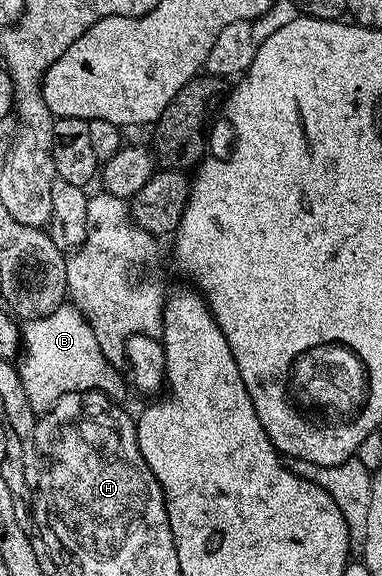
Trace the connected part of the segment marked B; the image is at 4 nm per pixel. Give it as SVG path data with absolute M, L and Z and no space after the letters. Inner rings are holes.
M61 306L54 314L46 314L27 325L26 347L18 367L22 386L26 386L26 398L30 398L30 406L38 414L47 412L54 401L71 392L105 392L117 402L123 401L123 396L130 392L122 372L106 360L98 348L94 330L75 306Z

